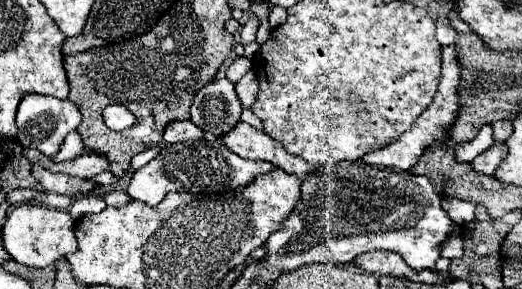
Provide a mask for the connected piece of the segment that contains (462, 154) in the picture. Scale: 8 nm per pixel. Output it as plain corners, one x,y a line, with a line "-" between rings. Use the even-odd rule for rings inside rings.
484,126
484,128
480,128
480,132
474,140
462,142
454,148
454,158
458,162
472,162
478,154
482,154
490,146
492,146
492,128

